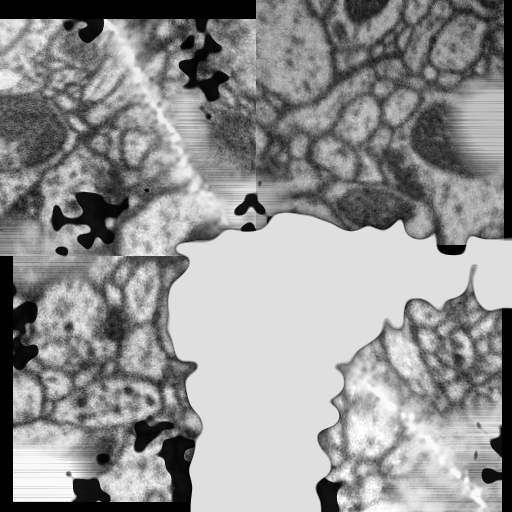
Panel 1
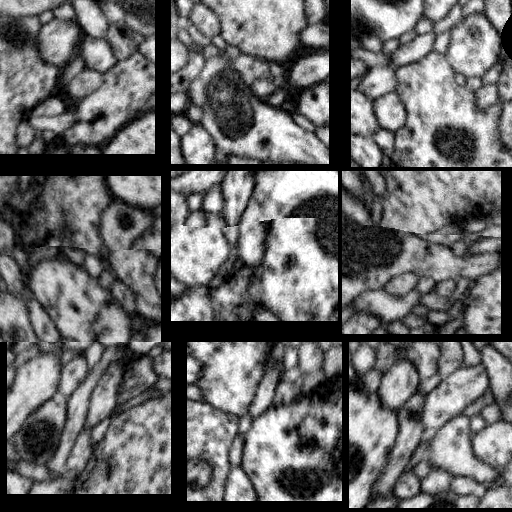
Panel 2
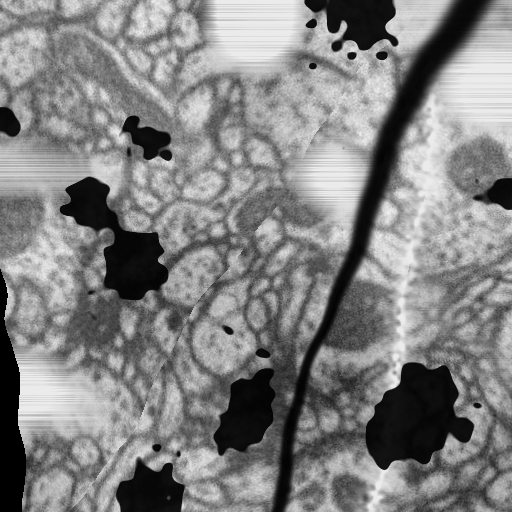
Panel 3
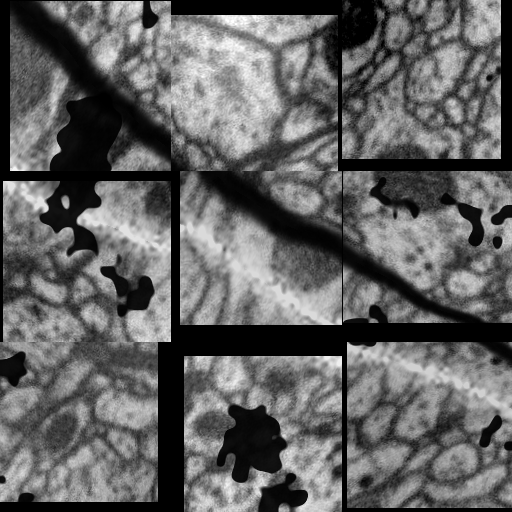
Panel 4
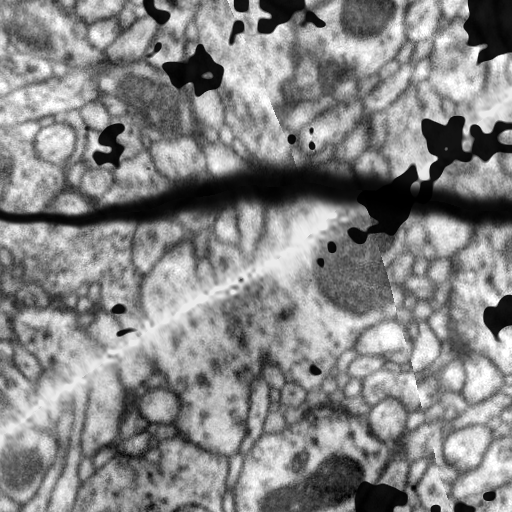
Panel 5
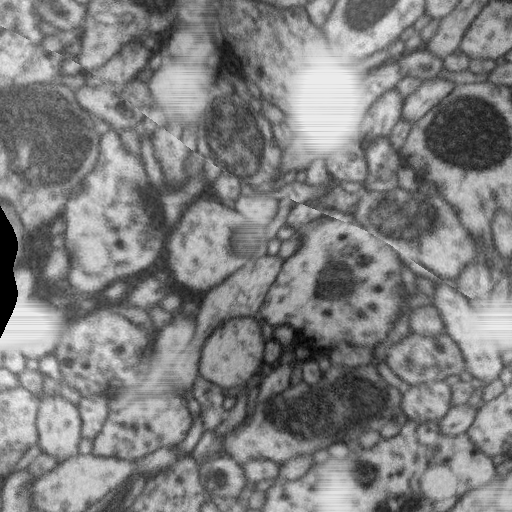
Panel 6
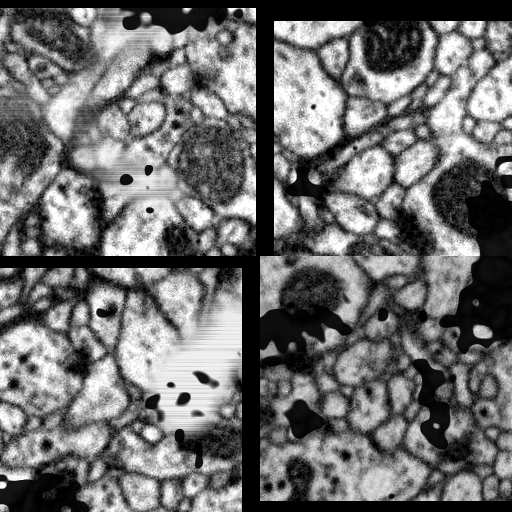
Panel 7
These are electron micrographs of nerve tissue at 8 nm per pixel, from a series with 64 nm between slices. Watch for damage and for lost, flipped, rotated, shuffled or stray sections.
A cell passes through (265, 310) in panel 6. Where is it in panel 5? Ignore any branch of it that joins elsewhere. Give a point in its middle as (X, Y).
(343, 248)

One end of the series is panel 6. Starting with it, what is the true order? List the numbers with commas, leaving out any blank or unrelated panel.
6, 1, 7, 4, 3, 2, 5

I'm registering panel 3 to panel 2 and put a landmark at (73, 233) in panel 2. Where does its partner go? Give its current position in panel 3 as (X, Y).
(138, 335)

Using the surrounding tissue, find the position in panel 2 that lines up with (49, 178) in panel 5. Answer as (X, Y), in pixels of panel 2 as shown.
(39, 84)

